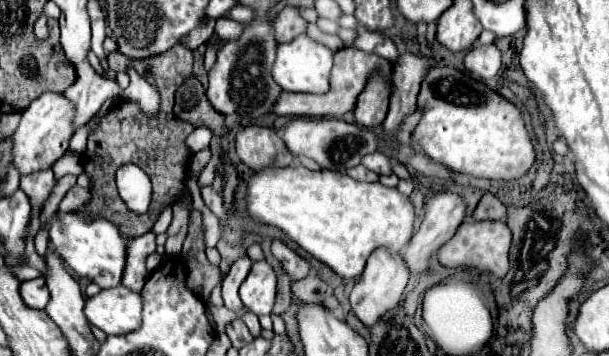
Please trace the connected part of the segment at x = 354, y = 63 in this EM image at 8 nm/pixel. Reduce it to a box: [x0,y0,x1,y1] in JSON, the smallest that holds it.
[271,49,391,117]

